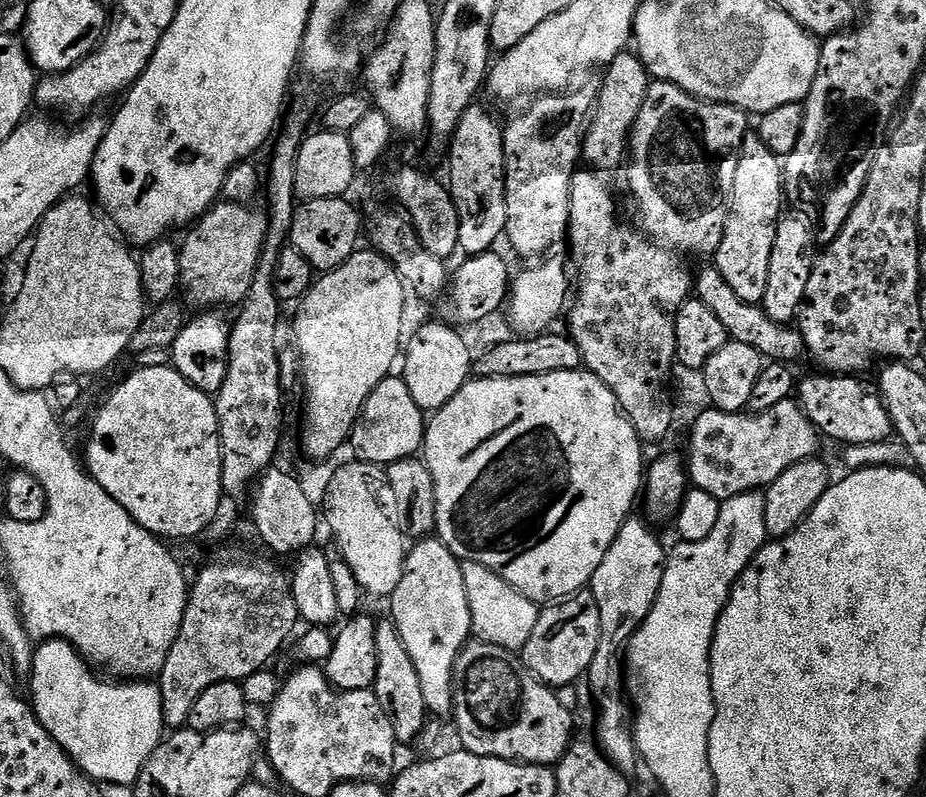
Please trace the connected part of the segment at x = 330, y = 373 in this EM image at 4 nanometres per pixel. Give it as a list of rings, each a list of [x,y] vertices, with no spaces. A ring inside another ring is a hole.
[[[357,250],[352,253],[351,258],[346,262],[342,262],[342,266],[325,272],[313,283],[312,288],[304,295],[303,300],[299,301],[296,312],[296,345],[295,351],[298,353],[300,367],[302,369],[302,388],[304,384],[304,400],[308,405],[305,406],[304,412],[308,415],[308,421],[304,424],[304,452],[312,460],[324,460],[327,456],[332,456],[340,447],[349,443],[352,427],[355,426],[356,420],[360,417],[362,406],[366,402],[366,398],[370,398],[370,394],[374,390],[374,386],[378,386],[378,382],[382,382],[387,376],[393,375],[395,366],[402,356],[402,340],[400,344],[400,327],[404,324],[404,292],[406,296],[406,286],[402,282],[402,278],[394,270],[394,266],[386,257],[381,256],[375,250]]]

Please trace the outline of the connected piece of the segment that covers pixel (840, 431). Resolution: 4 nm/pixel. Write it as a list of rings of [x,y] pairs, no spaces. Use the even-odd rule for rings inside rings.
[[[816,374],[799,381],[798,403],[808,415],[821,437],[837,440],[840,446],[882,442],[893,435],[892,419],[886,410],[879,391],[872,388],[859,375],[838,376],[835,374]]]

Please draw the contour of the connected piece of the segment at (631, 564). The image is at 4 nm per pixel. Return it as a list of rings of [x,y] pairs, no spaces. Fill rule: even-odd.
[[[629,518],[618,530],[618,538],[606,550],[602,566],[594,570],[590,591],[594,602],[598,602],[598,614],[602,618],[598,650],[594,650],[594,662],[590,662],[586,683],[592,691],[596,703],[595,743],[607,756],[611,764],[621,772],[632,774],[638,765],[638,749],[634,735],[634,712],[623,700],[624,672],[626,676],[625,652],[632,635],[643,626],[662,586],[666,548],[660,545],[658,537],[652,533],[653,525],[647,519]]]

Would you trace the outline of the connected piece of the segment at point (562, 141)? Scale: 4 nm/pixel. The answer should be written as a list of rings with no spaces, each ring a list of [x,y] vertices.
[[[580,88],[571,92],[544,94],[533,99],[536,101],[512,125],[504,128],[504,236],[512,243],[513,250],[528,260],[524,262],[536,262],[547,257],[551,253],[548,251],[555,244],[563,245],[568,235],[572,177],[582,160],[584,130],[594,107],[593,89]]]

